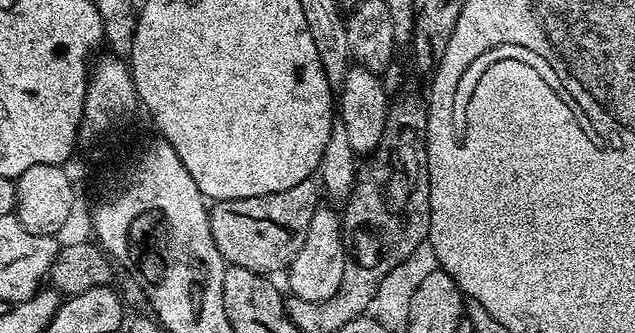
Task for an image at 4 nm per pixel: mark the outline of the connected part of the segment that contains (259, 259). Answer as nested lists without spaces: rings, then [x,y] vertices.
[[[313,178],[292,185],[280,193],[268,193],[260,197],[240,197],[239,199],[220,199],[209,208],[210,233],[220,257],[232,267],[255,271],[257,275],[273,276],[273,271],[285,272],[304,246],[312,222],[314,211],[320,199],[320,187]]]

